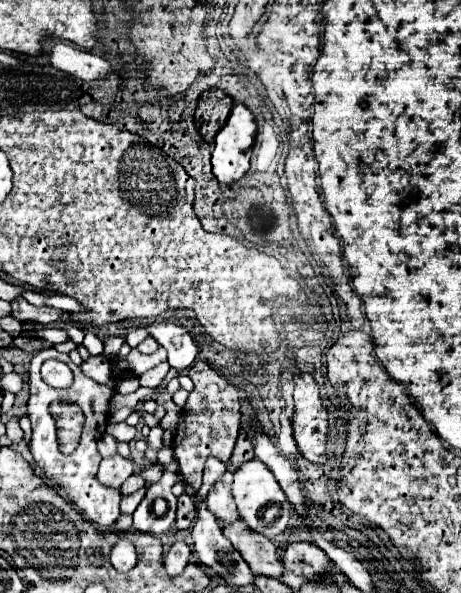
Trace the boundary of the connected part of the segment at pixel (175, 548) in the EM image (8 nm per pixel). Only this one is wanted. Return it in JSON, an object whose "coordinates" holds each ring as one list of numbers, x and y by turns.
{"coordinates":[[176,542,176,544,172,544,172,548,168,550,168,554,166,554,166,558,164,558,164,566,166,566,166,572,170,574,170,576,178,576,184,568,186,568,186,564,190,562,190,546,186,544,186,542]]}

